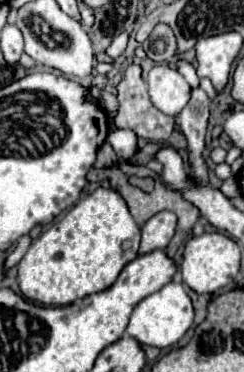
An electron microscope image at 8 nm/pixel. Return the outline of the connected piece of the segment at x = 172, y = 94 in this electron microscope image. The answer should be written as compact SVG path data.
M165 64L153 66L149 76L147 76L147 86L149 86L149 96L151 102L165 114L179 114L191 96L191 86L177 74L175 68L169 68Z

